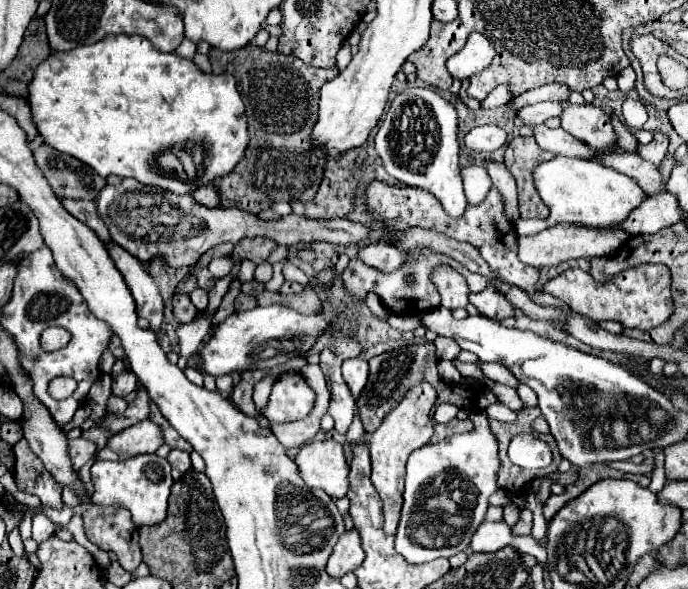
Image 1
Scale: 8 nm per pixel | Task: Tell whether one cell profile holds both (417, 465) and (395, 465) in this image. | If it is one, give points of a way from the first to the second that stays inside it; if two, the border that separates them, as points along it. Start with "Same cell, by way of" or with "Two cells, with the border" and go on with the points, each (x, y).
Two cells, with the border (393, 537), (399, 526), (403, 504), (406, 464), (409, 455), (430, 442)

